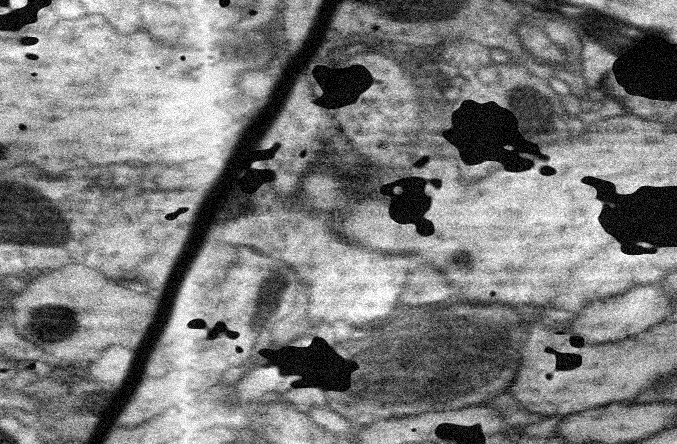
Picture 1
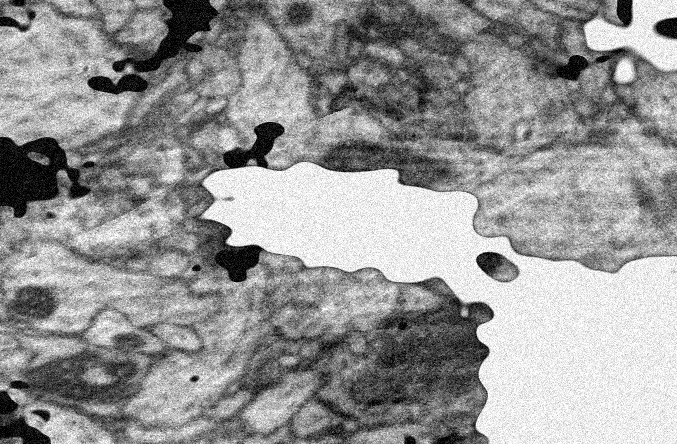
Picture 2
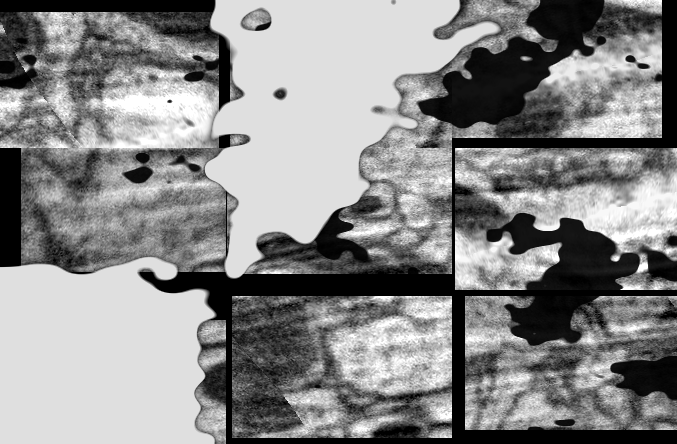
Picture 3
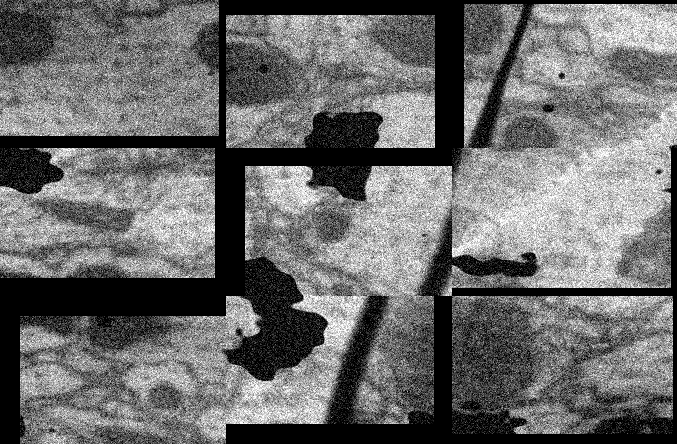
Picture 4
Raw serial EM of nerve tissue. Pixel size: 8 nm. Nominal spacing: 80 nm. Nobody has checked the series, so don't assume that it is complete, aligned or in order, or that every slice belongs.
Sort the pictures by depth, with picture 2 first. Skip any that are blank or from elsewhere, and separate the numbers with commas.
2, 1, 3, 4

